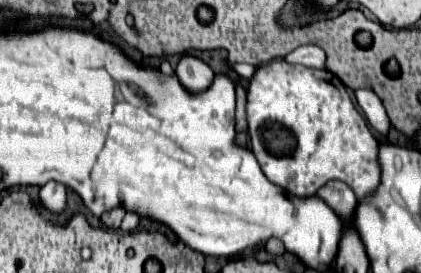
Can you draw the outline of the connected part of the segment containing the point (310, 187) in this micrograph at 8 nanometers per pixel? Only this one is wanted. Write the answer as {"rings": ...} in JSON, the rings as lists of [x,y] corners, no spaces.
{"rings":[[[274,59],[266,65],[258,65],[252,79],[248,81],[246,119],[250,149],[258,159],[264,175],[288,193],[296,197],[310,197],[330,179],[348,183],[358,199],[376,191],[380,181],[378,141],[370,133],[364,117],[354,107],[346,85],[334,73],[310,69],[304,65],[292,65],[284,59]]]}

